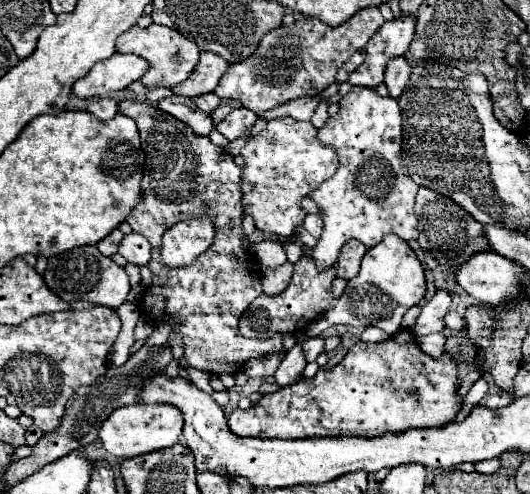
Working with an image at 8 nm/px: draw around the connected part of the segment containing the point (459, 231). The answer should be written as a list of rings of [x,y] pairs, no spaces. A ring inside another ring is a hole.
[[[418,189],[416,195],[416,217],[418,217],[418,243],[424,251],[432,253],[434,259],[448,267],[450,271],[458,269],[462,263],[466,263],[472,255],[480,251],[490,251],[490,243],[484,233],[484,225],[474,221],[472,215],[466,215],[458,203],[454,203],[450,197],[444,197],[432,189]]]

